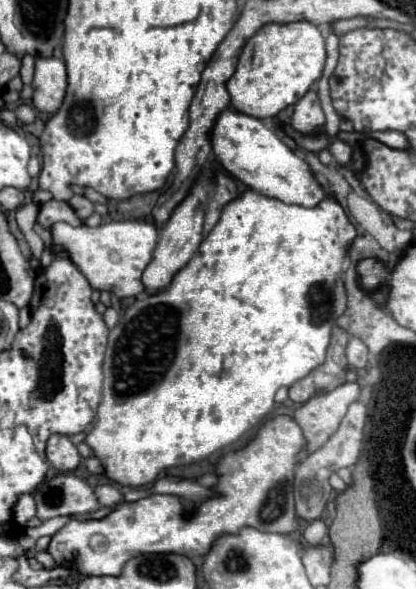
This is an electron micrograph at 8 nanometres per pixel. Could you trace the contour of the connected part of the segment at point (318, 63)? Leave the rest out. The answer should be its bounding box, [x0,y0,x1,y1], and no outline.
[227,21,325,119]

